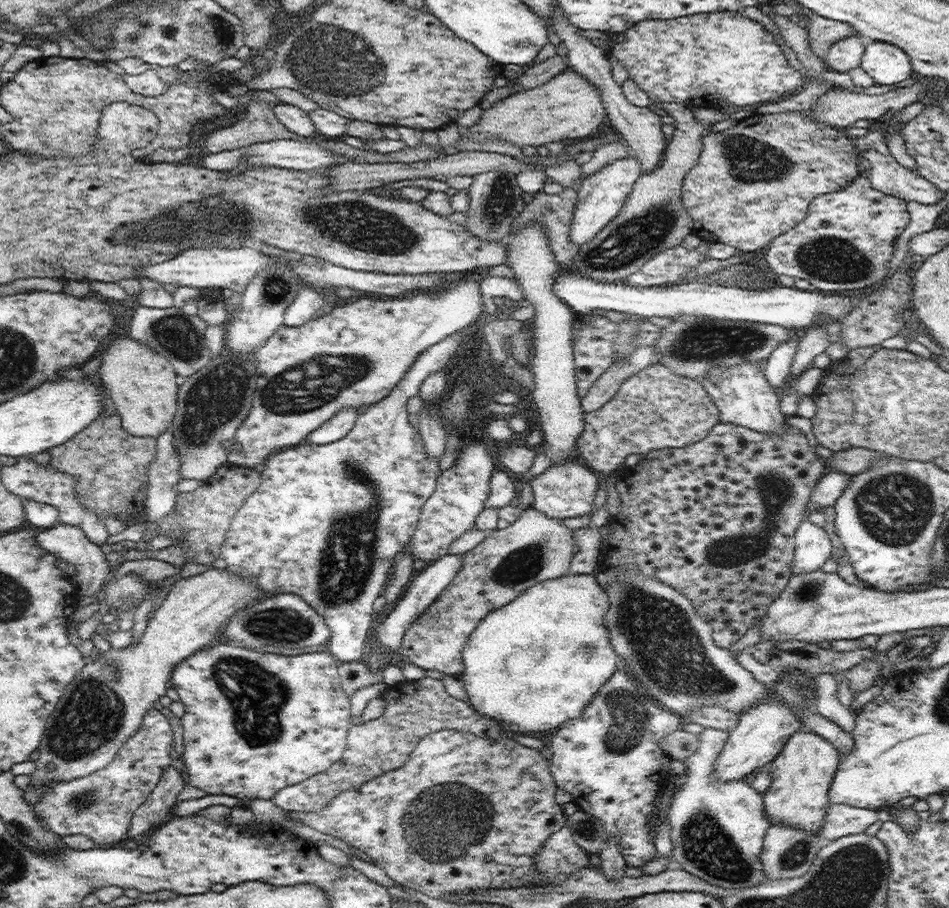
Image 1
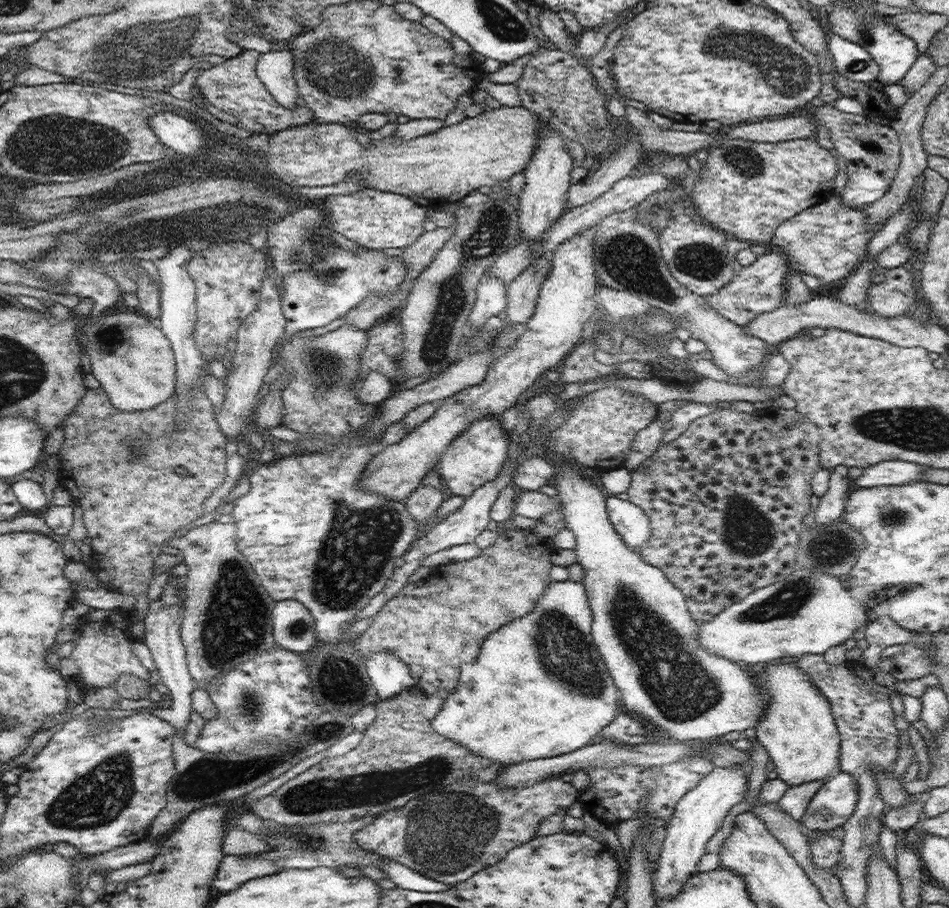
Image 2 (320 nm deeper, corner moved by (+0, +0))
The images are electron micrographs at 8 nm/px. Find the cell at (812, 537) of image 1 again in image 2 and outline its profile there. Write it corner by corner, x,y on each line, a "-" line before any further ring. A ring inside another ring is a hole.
839,464
834,467
834,471
829,476
829,487
824,496
819,501
819,506
813,510
815,514
814,525
829,525
836,521
837,518
844,516
846,499
851,491
850,481
848,480
848,467

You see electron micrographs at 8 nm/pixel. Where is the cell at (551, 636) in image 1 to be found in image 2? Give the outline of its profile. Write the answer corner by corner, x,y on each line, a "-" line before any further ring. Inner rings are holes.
583,582
550,583
546,587
544,594
534,605
534,608
526,616
503,624
499,630
490,633
486,640
483,640
478,658
473,664
468,665
466,662
461,664
461,677
458,684
454,692
449,693
447,699
444,700
441,711
432,719
432,729
436,733
454,741
454,743
466,747
470,753
474,753
478,757
488,758
492,763
500,763
500,765
506,765
506,767
522,761
546,759
570,753
592,743
592,739
600,735
602,730
614,720
621,703
619,690
616,688
608,667
598,652
597,646
593,643
591,624
592,611
589,607
589,597
587,592
585,592

